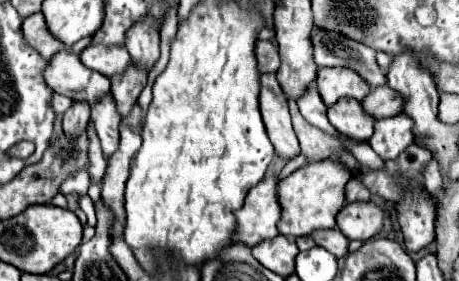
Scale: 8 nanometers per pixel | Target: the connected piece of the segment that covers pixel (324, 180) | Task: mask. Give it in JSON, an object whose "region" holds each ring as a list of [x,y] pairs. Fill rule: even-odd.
{"region":[[[337,160],[325,162],[309,162],[295,170],[291,176],[279,182],[279,202],[281,202],[281,220],[277,224],[279,232],[297,238],[309,236],[313,230],[319,228],[335,228],[335,214],[345,204],[345,184],[349,182],[351,172],[339,164]]]}

